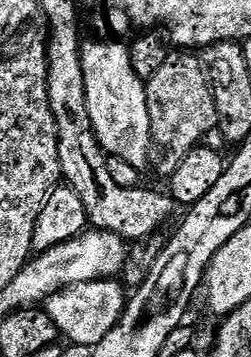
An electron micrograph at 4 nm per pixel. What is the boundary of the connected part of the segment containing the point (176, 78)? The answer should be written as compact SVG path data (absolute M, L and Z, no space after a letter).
M184 49L173 50L166 57L162 69L154 72L146 80L148 88L148 108L150 109L150 129L156 148L152 152L151 166L164 177L171 176L182 161L196 147L205 142L207 133L220 122L216 108L216 92L208 78L208 72L201 56Z

